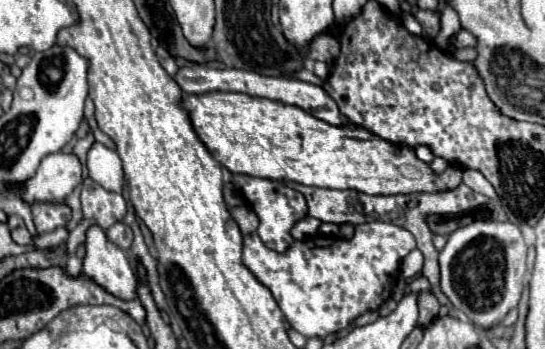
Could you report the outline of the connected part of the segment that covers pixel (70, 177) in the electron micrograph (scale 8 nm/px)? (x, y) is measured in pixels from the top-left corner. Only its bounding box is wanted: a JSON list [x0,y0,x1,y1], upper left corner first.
[16,153,82,203]

